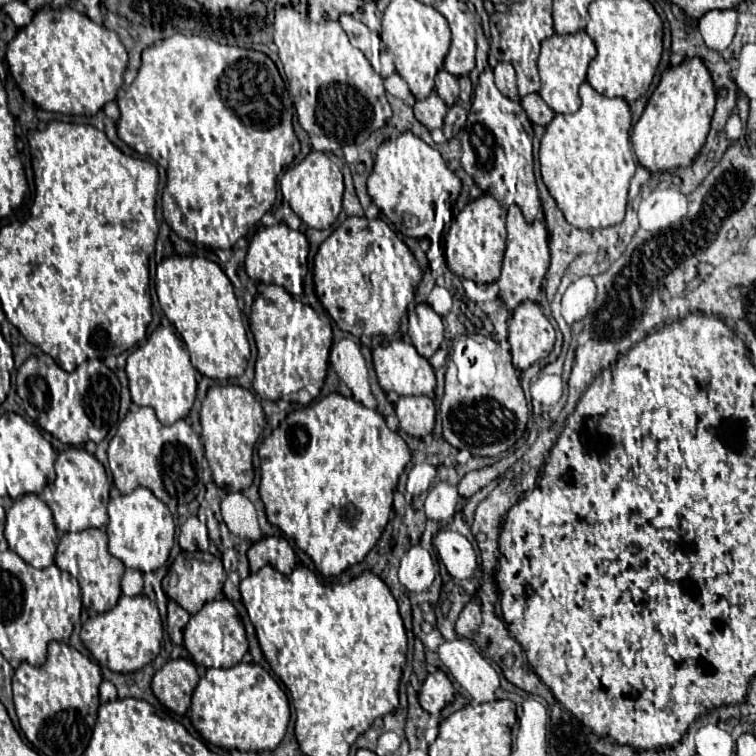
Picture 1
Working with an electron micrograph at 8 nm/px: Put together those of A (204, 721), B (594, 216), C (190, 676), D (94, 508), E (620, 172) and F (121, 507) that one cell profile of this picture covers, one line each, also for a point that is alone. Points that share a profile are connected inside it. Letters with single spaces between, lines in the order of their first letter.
A
B E
C
D
F

